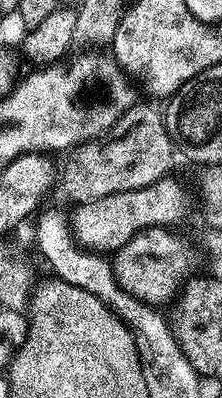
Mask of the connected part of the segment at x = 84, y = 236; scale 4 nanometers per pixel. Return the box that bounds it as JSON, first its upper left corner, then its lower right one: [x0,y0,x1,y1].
[70,175,184,255]

